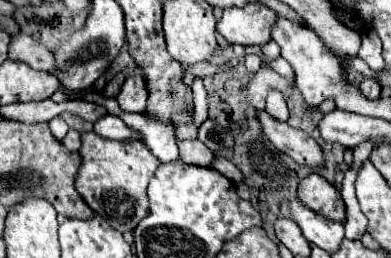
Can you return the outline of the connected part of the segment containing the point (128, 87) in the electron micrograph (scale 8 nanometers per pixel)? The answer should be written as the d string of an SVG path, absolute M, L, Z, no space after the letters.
M133 75L125 79L121 93L117 95L119 107L127 113L143 113L147 107L147 99L149 99L149 91L141 75Z

